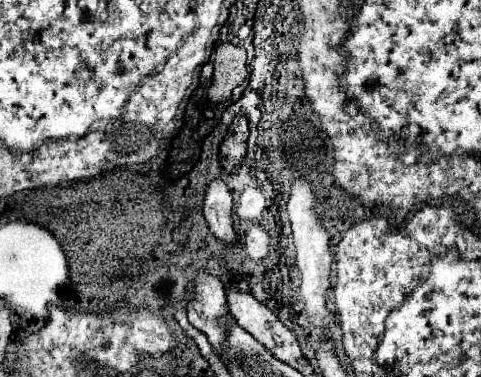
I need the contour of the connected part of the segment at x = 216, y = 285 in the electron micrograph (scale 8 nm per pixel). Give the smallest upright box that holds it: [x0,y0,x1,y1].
[186,273,230,355]

